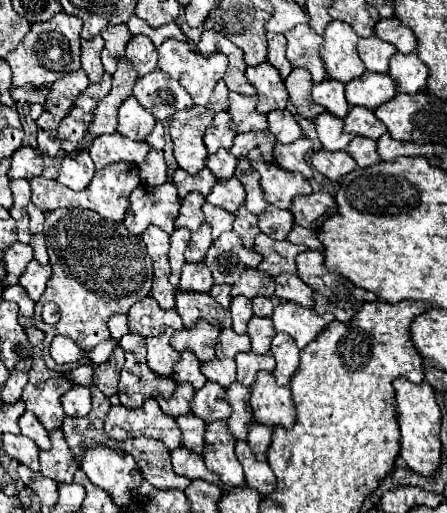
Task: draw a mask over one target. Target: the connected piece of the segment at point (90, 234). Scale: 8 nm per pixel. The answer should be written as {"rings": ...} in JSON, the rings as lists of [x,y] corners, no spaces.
{"rings":[[[60,208],[54,212],[46,214],[46,222],[44,222],[44,238],[46,238],[46,248],[48,248],[48,256],[50,256],[50,266],[52,266],[52,278],[46,286],[46,292],[42,294],[42,300],[36,302],[36,312],[42,314],[42,306],[44,302],[54,302],[60,308],[60,322],[50,326],[46,322],[42,322],[42,316],[36,320],[36,328],[40,328],[46,338],[44,338],[44,360],[46,366],[50,370],[58,370],[58,372],[70,372],[82,364],[88,364],[90,358],[84,356],[78,362],[72,364],[56,364],[50,358],[50,344],[56,338],[56,334],[72,338],[84,352],[90,352],[96,344],[100,344],[102,340],[110,338],[108,332],[108,318],[114,314],[128,314],[130,306],[136,304],[138,300],[142,300],[144,296],[150,294],[152,290],[152,260],[144,248],[144,242],[140,236],[134,234],[126,234],[124,222],[114,222],[114,220],[104,220],[102,216],[98,216],[96,212],[84,210],[84,208]]]}

